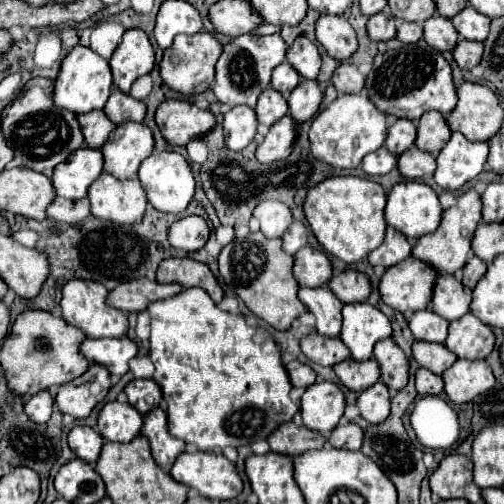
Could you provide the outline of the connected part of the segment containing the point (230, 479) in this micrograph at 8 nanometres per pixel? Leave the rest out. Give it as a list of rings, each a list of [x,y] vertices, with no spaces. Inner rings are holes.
[[[181,452],[169,474],[209,500],[231,500],[243,490],[235,464],[217,452]]]

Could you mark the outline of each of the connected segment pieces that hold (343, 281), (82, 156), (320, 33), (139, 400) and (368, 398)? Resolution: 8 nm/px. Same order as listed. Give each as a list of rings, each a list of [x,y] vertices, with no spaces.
[[[345,270],[337,276],[331,278],[329,290],[343,302],[343,304],[353,304],[353,302],[365,302],[371,288],[369,280],[363,272],[357,270]]]
[[[79,148],[53,172],[53,188],[57,196],[67,200],[81,200],[87,196],[89,186],[103,172],[103,158],[99,150]]]
[[[321,16],[315,24],[315,32],[323,50],[339,62],[351,58],[357,50],[355,30],[343,16]]]
[[[131,380],[125,386],[125,394],[129,398],[129,404],[141,414],[157,408],[161,402],[161,388],[153,380]]]
[[[377,382],[375,386],[367,388],[357,398],[361,418],[365,418],[371,424],[383,422],[389,416],[389,402],[391,402],[391,398],[389,398],[387,386],[383,382]]]

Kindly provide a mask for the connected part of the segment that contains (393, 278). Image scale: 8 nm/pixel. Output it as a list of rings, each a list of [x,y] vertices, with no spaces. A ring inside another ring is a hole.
[[[409,256],[403,262],[385,270],[379,282],[379,294],[387,306],[399,312],[417,312],[429,306],[433,282],[433,268]]]

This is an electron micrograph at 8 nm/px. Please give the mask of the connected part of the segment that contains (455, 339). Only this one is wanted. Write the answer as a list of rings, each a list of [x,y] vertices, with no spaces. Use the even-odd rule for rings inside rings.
[[[467,312],[463,318],[449,324],[449,336],[445,346],[465,360],[483,360],[495,346],[495,336],[487,324]]]

